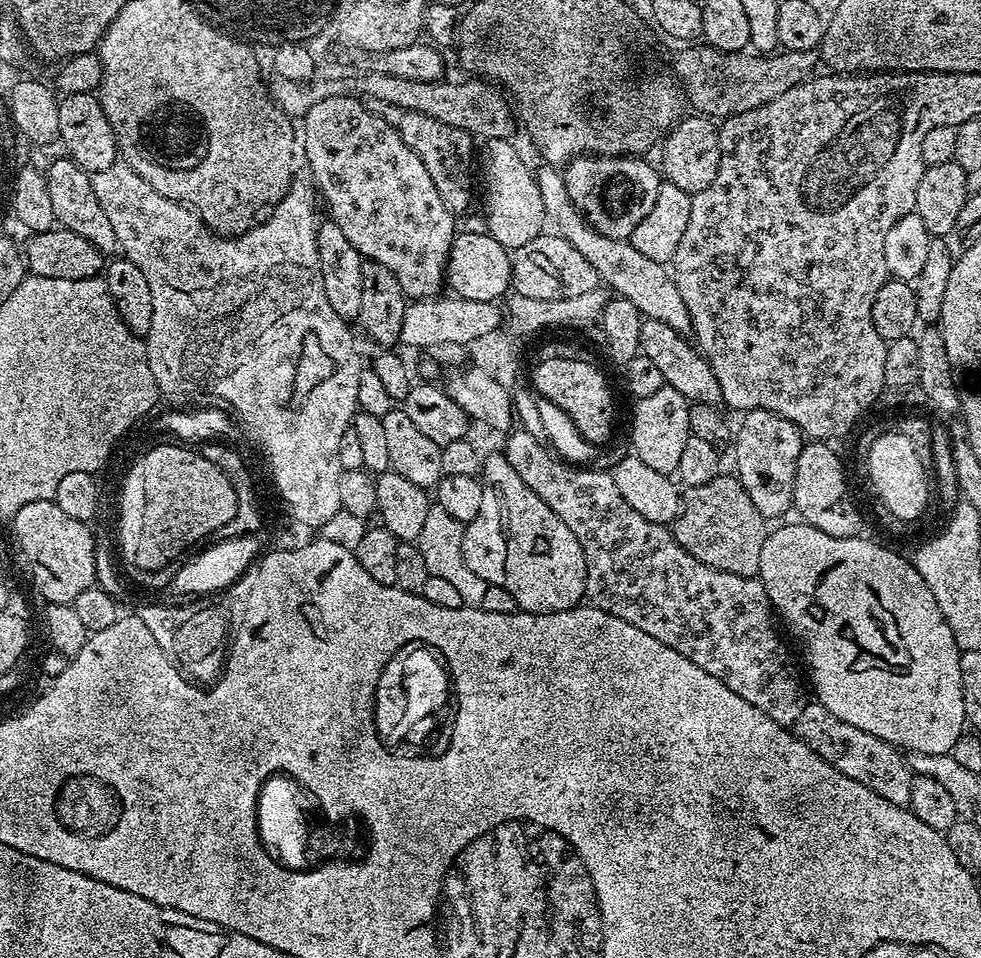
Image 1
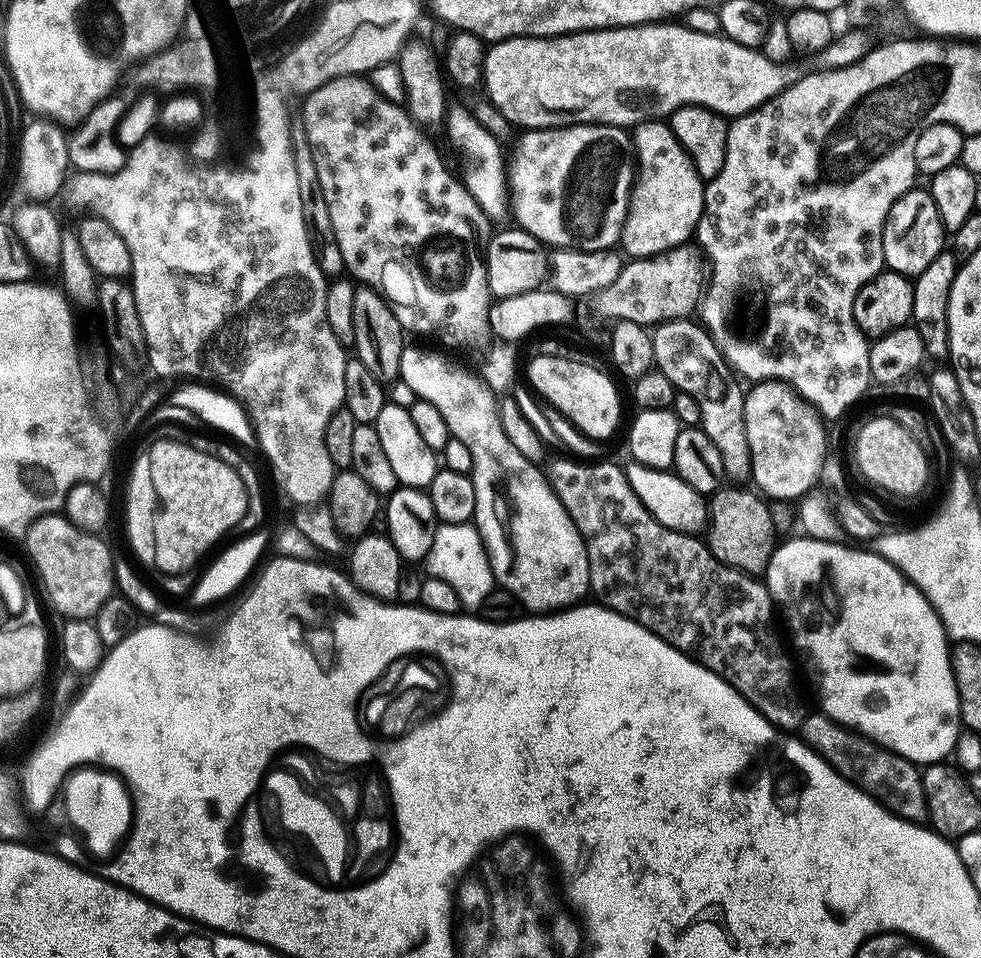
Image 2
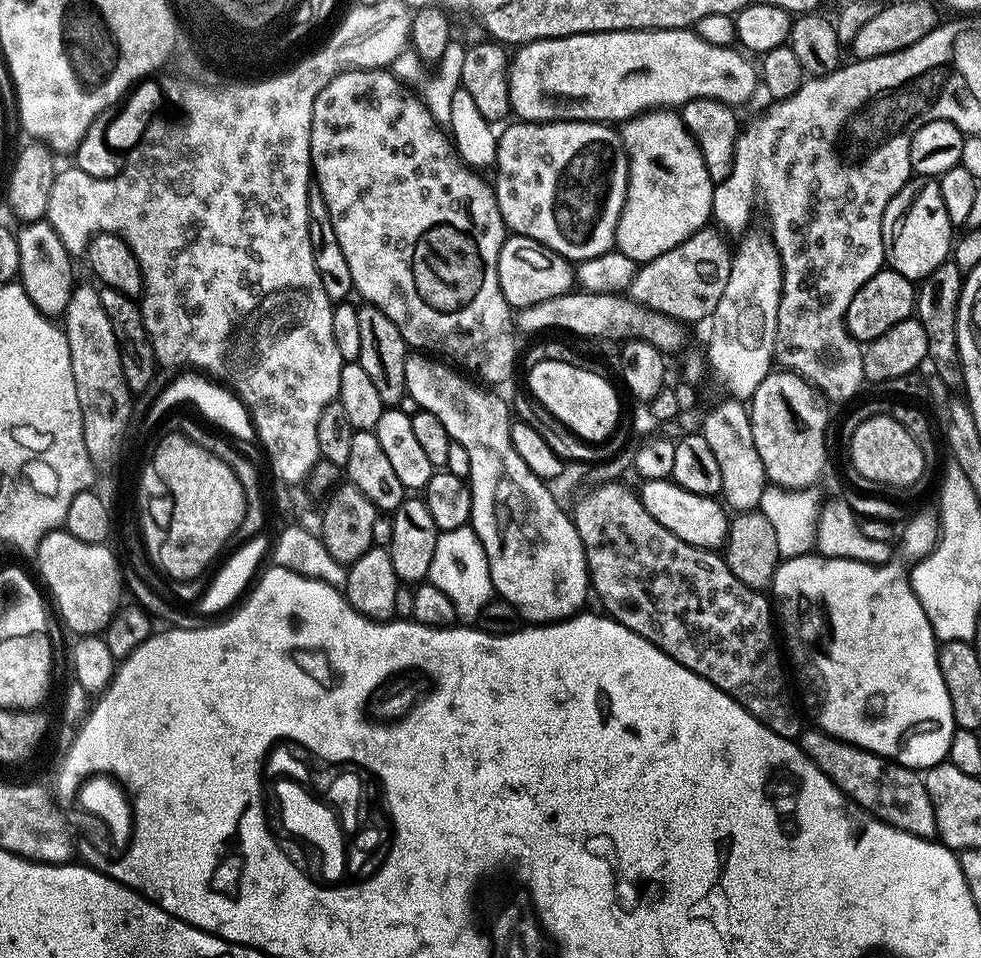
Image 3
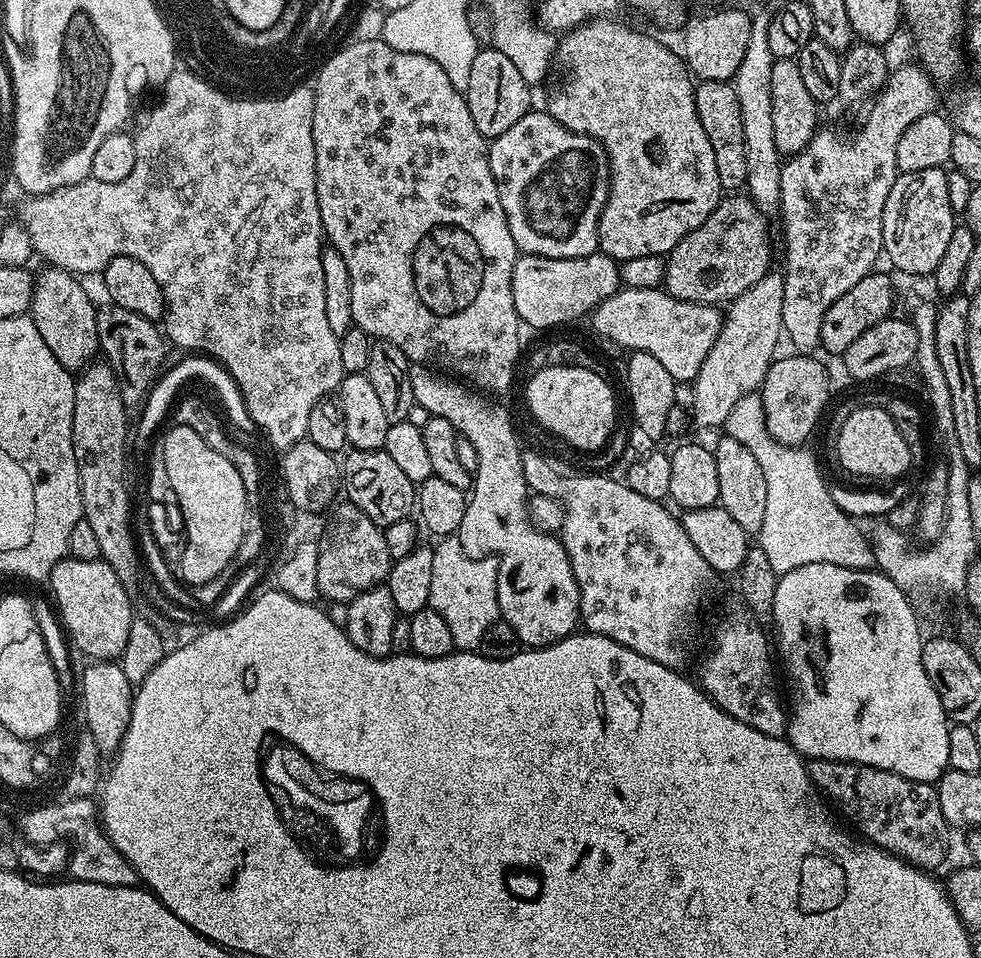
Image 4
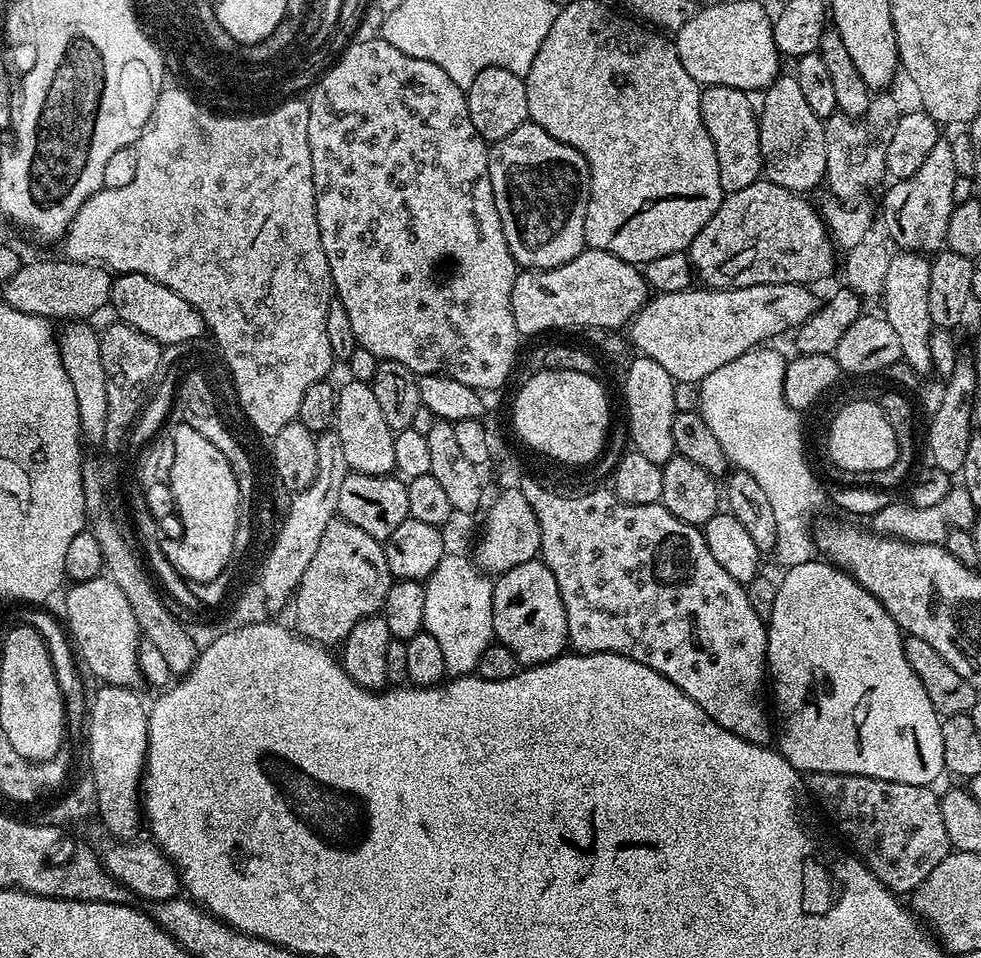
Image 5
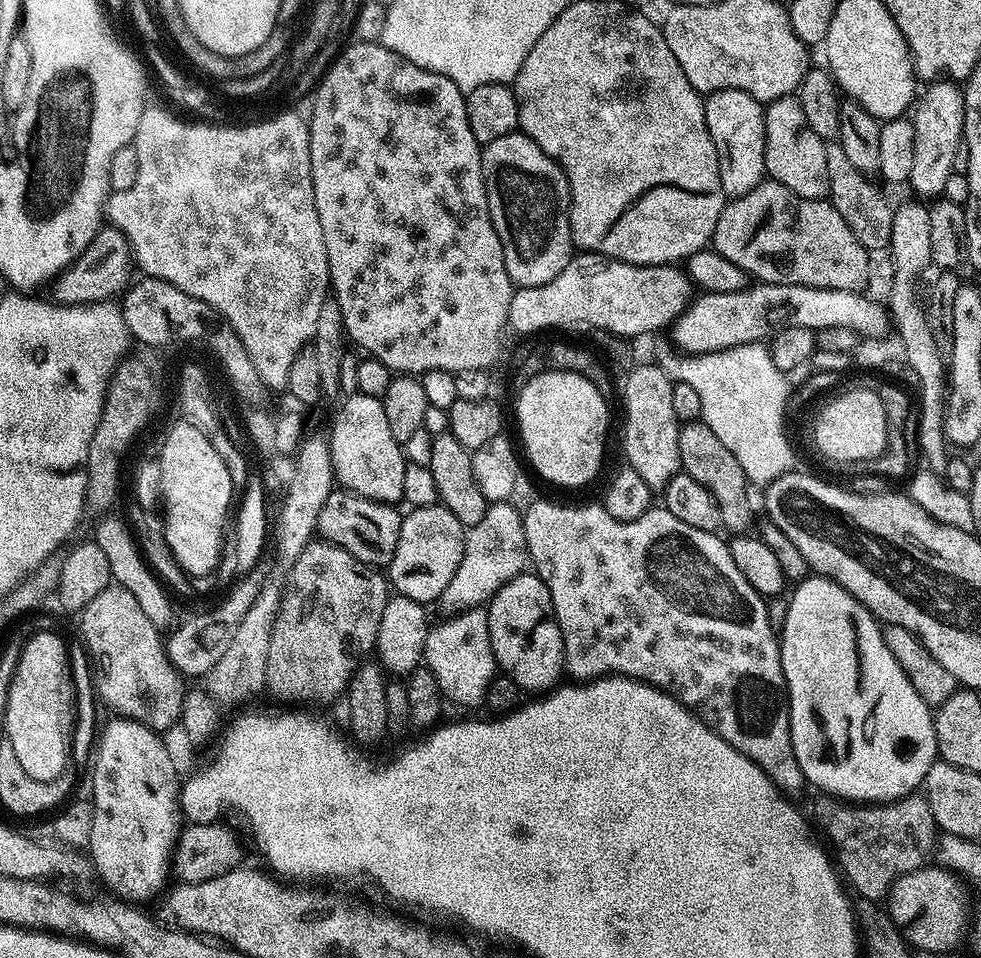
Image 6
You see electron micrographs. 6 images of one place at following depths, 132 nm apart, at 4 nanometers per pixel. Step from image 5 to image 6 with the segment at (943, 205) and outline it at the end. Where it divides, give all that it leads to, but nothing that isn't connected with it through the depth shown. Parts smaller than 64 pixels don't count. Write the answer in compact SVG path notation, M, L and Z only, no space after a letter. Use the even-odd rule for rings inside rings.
M932 82L925 88L910 116L914 126L914 170L910 170L907 183L918 195L936 198L943 193L946 178L950 178L954 154L964 138L964 93L952 82Z

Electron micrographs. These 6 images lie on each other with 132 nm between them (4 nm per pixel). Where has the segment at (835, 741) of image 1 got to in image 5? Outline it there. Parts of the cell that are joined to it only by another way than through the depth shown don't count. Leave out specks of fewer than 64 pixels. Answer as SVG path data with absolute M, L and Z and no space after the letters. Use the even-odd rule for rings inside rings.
M809 772L806 776L806 788L816 795L816 800L828 811L828 816L840 827L844 836L852 839L851 847L855 855L863 860L890 891L897 894L911 894L916 887L946 858L952 848L950 838L946 834L946 822L942 822L942 806L940 796L935 787L926 784L907 784L906 782L890 782L882 778L870 778L858 774L842 774L841 772Z

